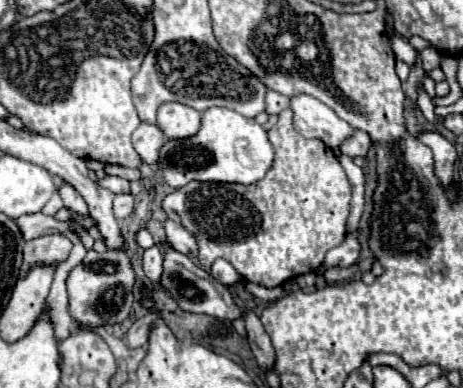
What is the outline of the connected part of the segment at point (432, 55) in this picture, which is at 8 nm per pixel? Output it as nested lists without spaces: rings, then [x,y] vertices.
[[[422,50],[420,52],[420,58],[422,58],[422,64],[426,68],[438,68],[440,66],[440,52],[438,50]]]

